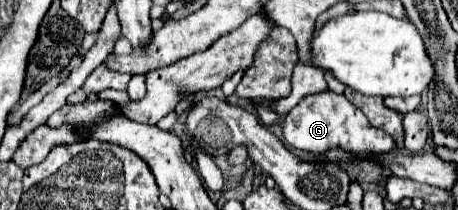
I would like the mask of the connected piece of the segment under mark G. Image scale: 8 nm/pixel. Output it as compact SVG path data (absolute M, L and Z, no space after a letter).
M331 89L303 97L281 121L285 141L291 149L307 151L313 155L325 155L331 149L349 153L391 153L395 151L395 139L385 131L371 127L367 117L345 95L337 95Z

